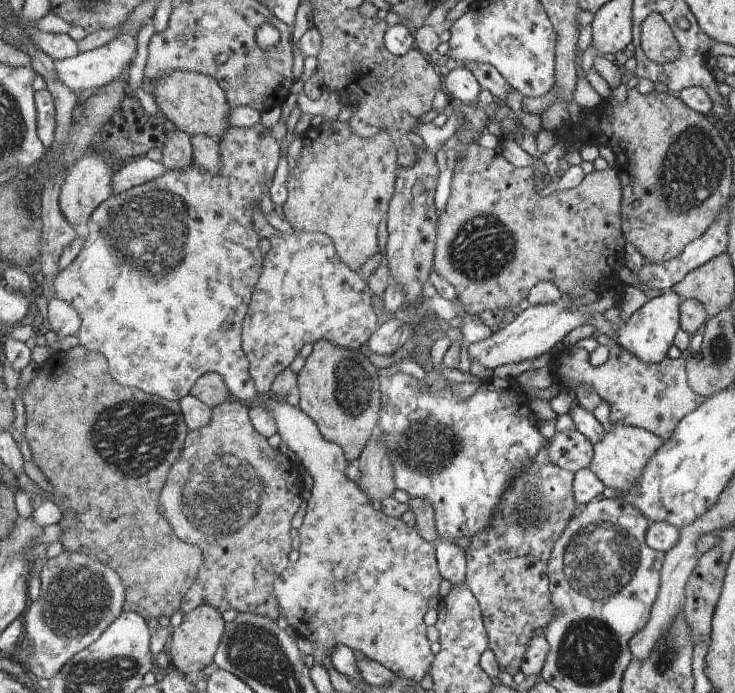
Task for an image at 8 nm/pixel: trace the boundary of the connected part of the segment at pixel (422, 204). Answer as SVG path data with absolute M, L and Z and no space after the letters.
M415 145L413 148L415 148L416 163L409 167L400 167L397 194L393 200L391 199L384 228L383 248L393 278L402 284L406 292L407 305L415 306L422 299L423 286L430 284L429 274L431 268L434 268L438 240L438 213L433 203L433 196L439 184L441 168L437 167L437 158L430 148L420 148Z

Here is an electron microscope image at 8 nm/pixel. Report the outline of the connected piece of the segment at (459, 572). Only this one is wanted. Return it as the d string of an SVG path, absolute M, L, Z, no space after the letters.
M437 542L438 565L442 578L452 585L466 582L468 560L465 550L451 542Z

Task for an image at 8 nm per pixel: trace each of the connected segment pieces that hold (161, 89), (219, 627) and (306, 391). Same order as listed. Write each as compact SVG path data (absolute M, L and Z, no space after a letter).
M175 71L169 77L163 77L154 86L155 103L163 114L175 124L177 129L195 135L209 135L221 140L230 124L231 105L227 100L226 90L214 76L189 71Z
M210 604L199 605L189 614L184 615L181 626L173 629L170 641L170 664L182 673L199 672L215 662L214 656L218 652L223 635L226 632L226 622L221 618L221 613Z
M321 340L305 359L298 373L299 407L320 428L322 435L340 444L350 461L359 461L371 437L377 433L382 410L383 378L377 375L379 365L371 362L363 350L349 349Z

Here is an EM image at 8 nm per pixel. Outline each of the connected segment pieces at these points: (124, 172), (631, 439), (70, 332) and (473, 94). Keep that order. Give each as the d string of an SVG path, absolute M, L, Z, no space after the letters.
M145 154L126 162L113 178L114 194L127 192L129 189L155 180L165 174L167 166L162 161L149 160Z
M613 425L613 427L614 429L607 433L603 440L594 445L594 459L589 467L607 487L629 493L640 482L647 461L654 456L663 440L658 435L639 427L627 425Z
M56 296L48 302L46 310L48 329L53 330L59 339L77 336L82 325L82 318L71 303Z
M457 64L445 77L444 90L451 97L457 97L467 104L477 103L482 86L475 74L467 67Z

